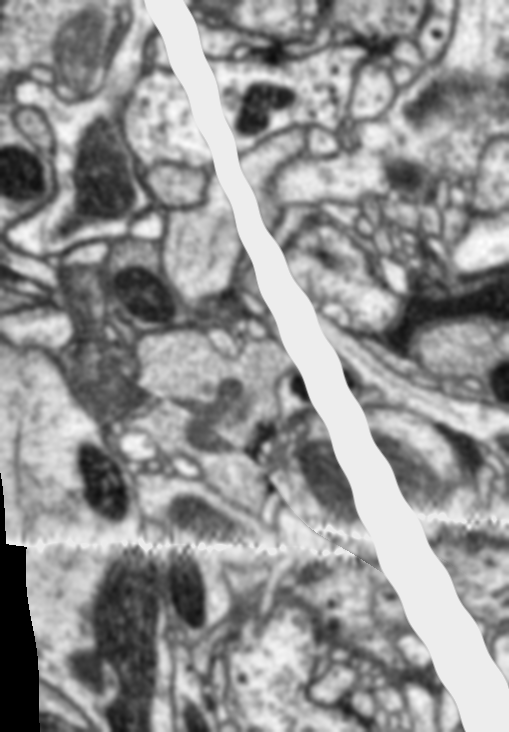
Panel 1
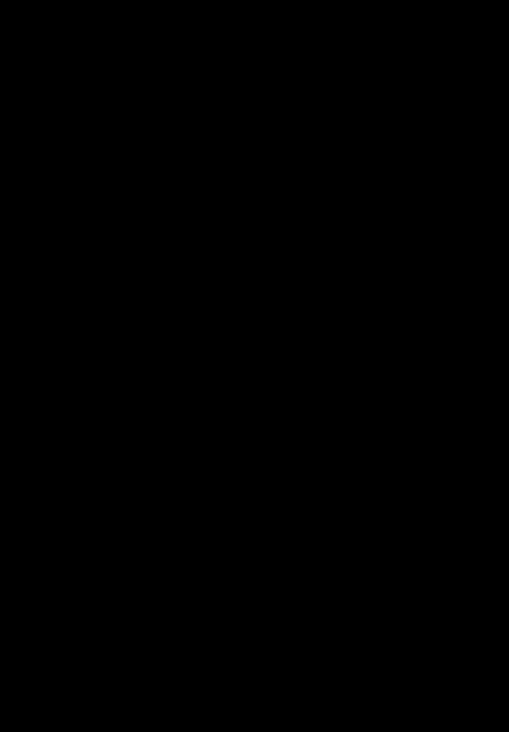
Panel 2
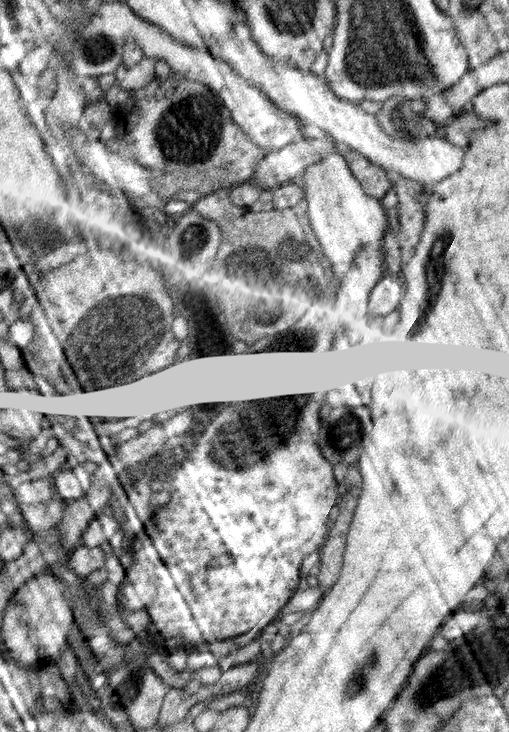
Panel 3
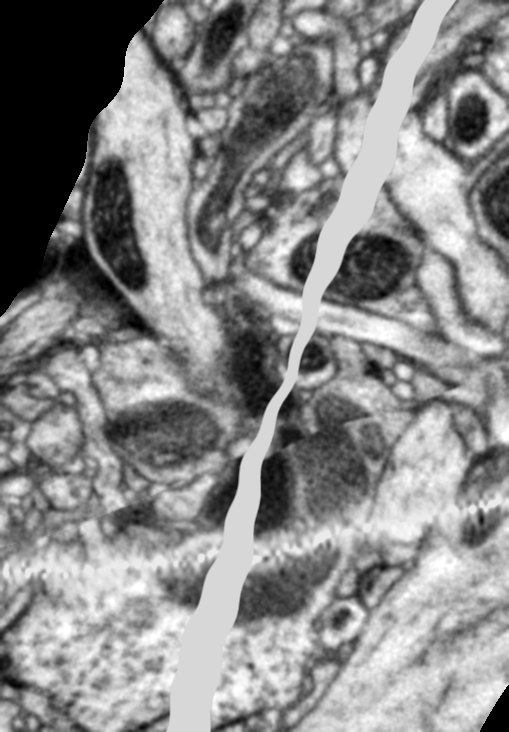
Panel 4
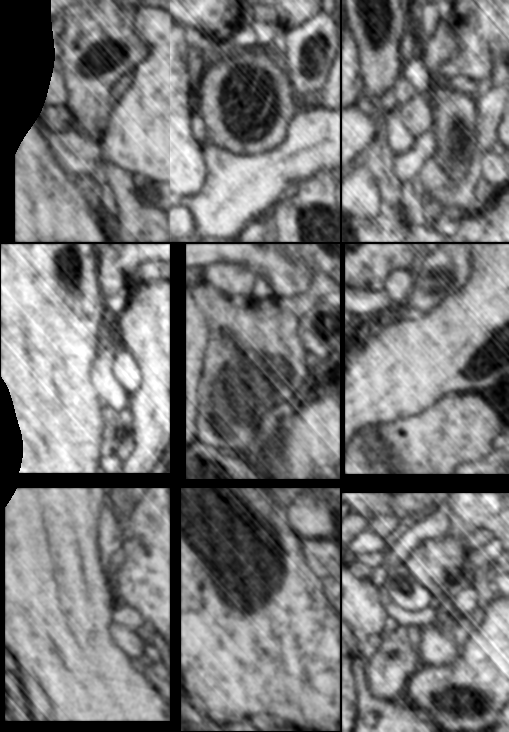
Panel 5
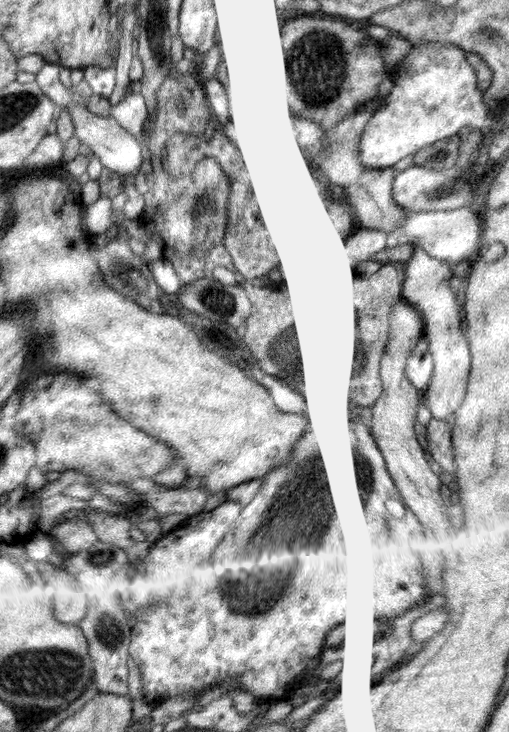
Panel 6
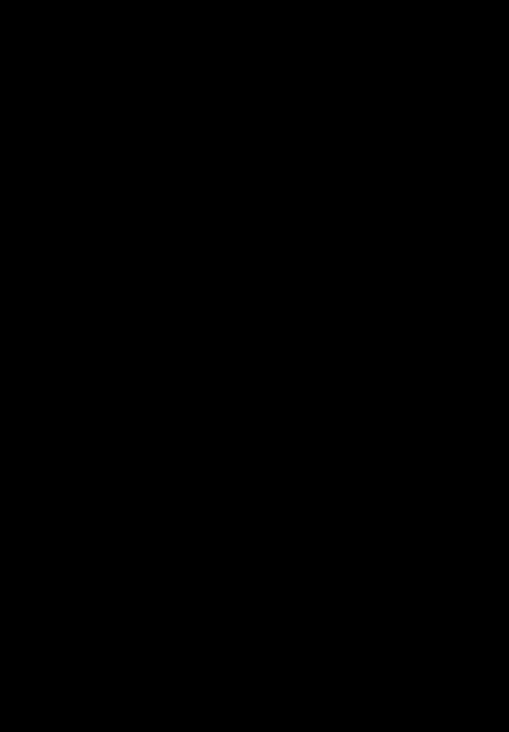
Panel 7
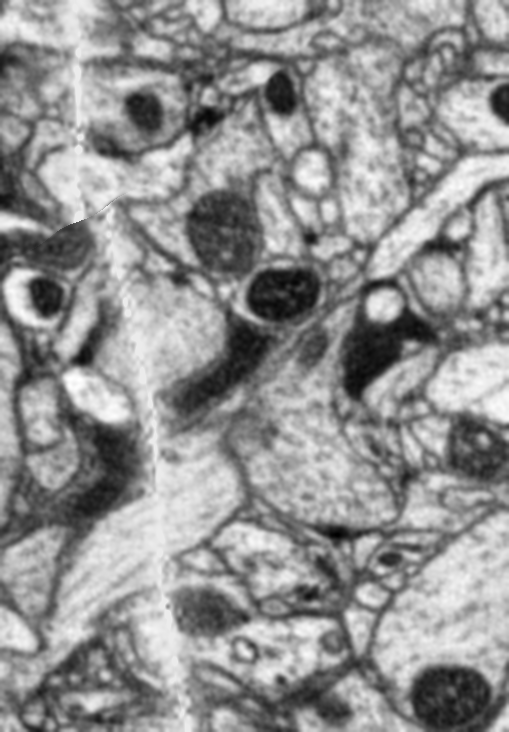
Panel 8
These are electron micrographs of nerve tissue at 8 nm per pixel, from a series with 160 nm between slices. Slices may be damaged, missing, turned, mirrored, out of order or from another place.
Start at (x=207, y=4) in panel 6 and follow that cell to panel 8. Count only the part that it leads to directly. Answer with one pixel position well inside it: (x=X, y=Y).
(x=207, y=10)

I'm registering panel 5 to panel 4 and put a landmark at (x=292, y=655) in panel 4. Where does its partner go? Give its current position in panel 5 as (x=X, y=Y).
(x=160, y=546)

